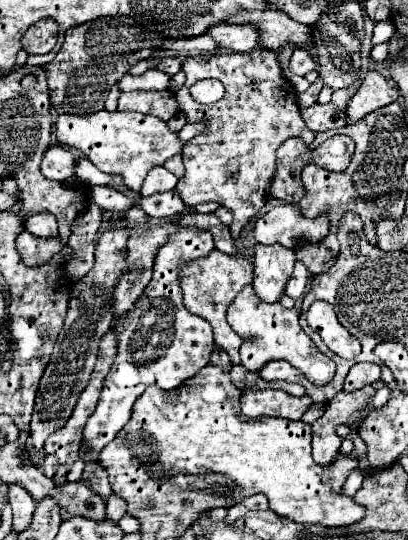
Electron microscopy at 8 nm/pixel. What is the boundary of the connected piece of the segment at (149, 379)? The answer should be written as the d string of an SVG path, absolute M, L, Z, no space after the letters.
M179 228L179 232L173 234L159 250L153 266L153 278L143 290L141 300L137 300L131 312L125 312L125 316L117 320L115 362L105 378L97 408L83 428L85 452L81 458L85 462L95 462L101 448L105 448L129 422L133 402L149 384L159 384L163 390L171 390L209 364L209 356L215 348L213 330L209 322L193 316L183 306L179 272L185 264L209 256L213 248L213 236L209 232L197 228Z

